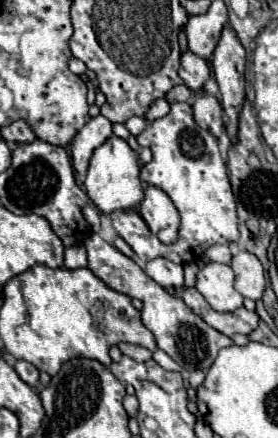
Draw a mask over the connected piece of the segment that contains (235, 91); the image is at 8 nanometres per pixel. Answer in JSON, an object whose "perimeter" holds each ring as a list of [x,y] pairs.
{"perimeter":[[[229,25],[223,27],[221,39],[211,57],[211,65],[221,93],[221,107],[227,117],[225,133],[235,145],[239,129],[239,113],[245,101],[245,83],[243,83],[245,49]]]}

